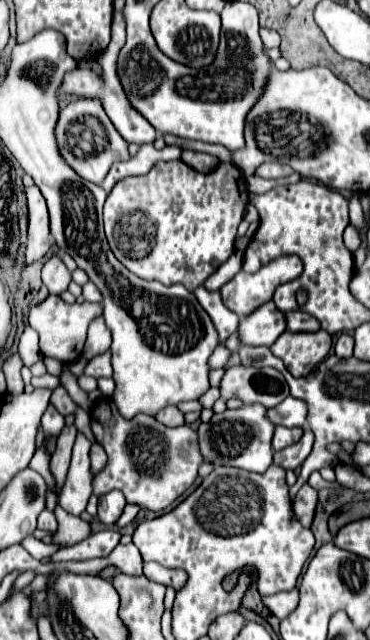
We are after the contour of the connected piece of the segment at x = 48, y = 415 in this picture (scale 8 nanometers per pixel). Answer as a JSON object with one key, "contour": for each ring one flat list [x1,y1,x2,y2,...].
{"contour":[[53,404,47,406,47,412,43,414,41,424,43,424,43,432,45,432,45,434,59,434,61,428,65,426,63,416,57,412,57,408,55,408]]}

